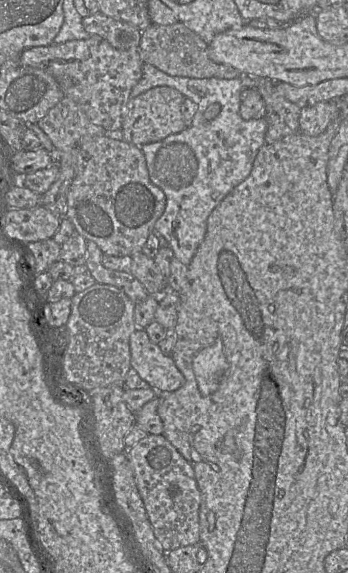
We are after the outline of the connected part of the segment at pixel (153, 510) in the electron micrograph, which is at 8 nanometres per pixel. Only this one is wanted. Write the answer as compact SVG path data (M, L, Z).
M148 434L128 449L128 454L155 537L165 552L200 542L201 493L190 463L162 434Z

